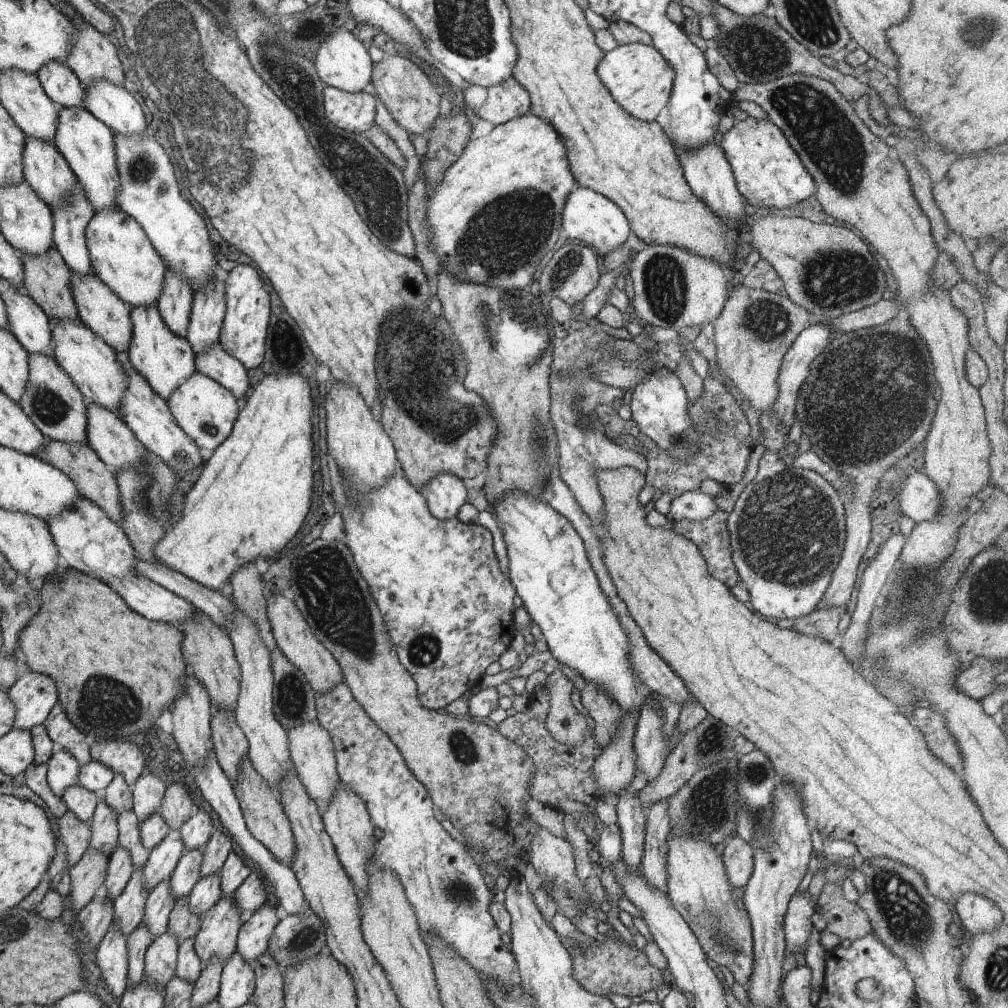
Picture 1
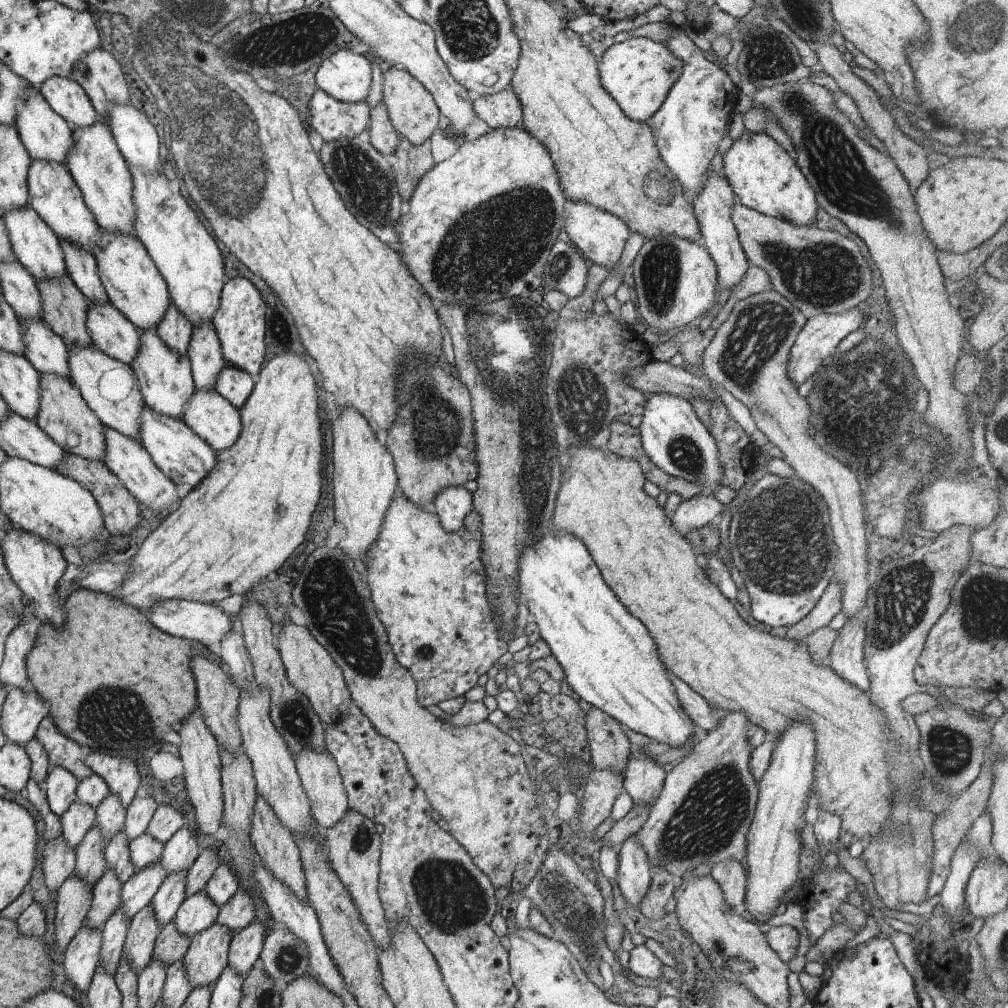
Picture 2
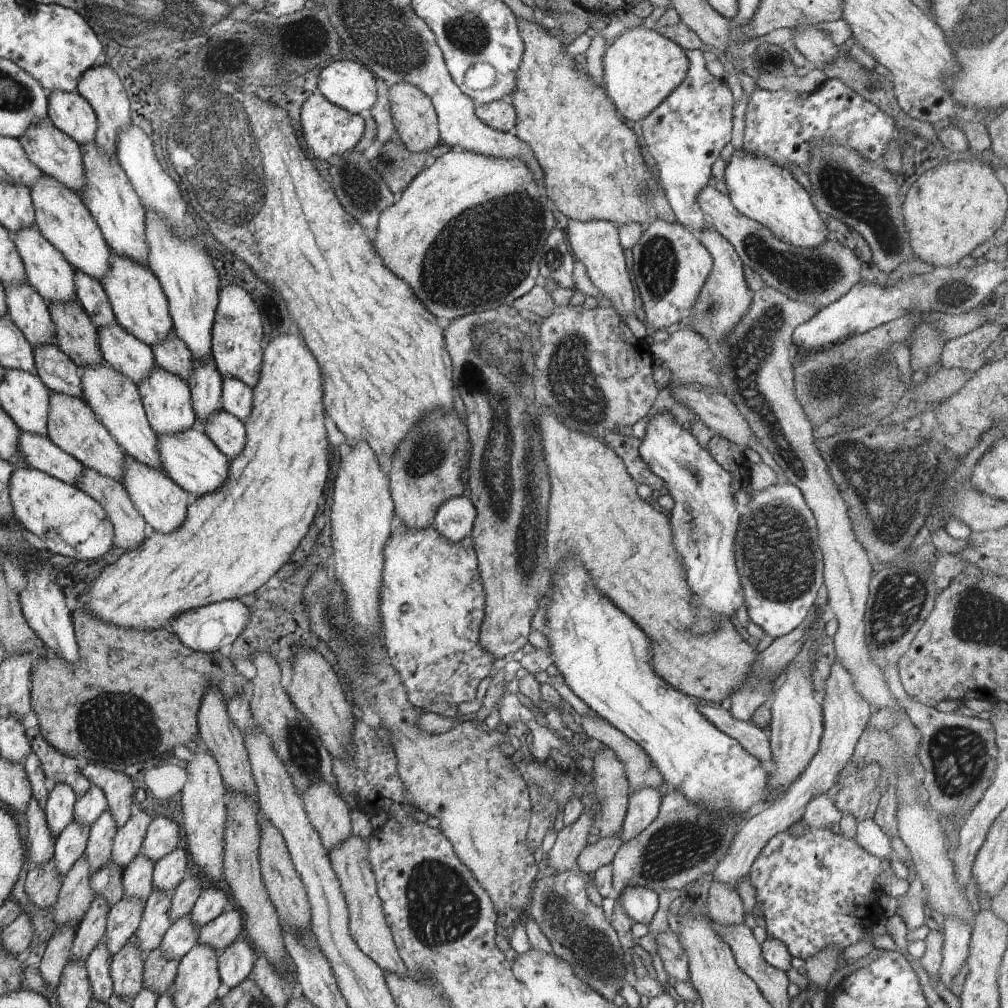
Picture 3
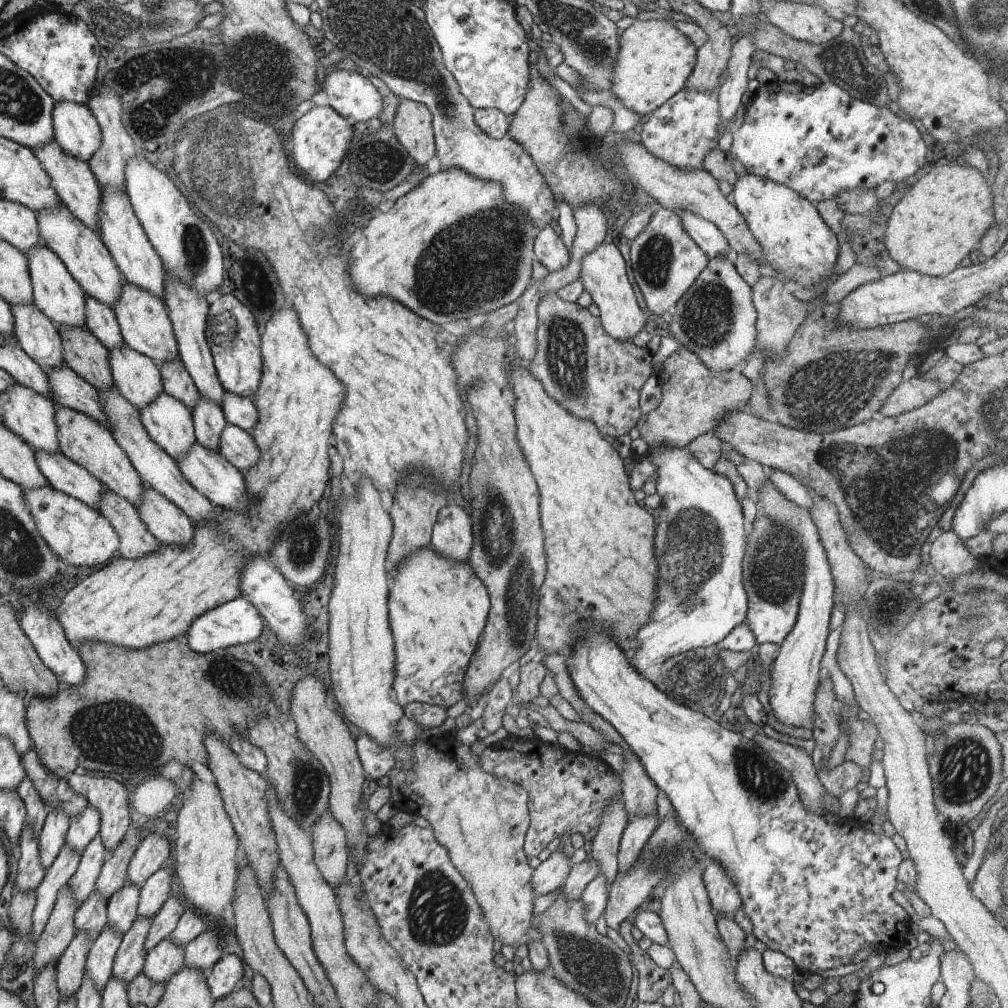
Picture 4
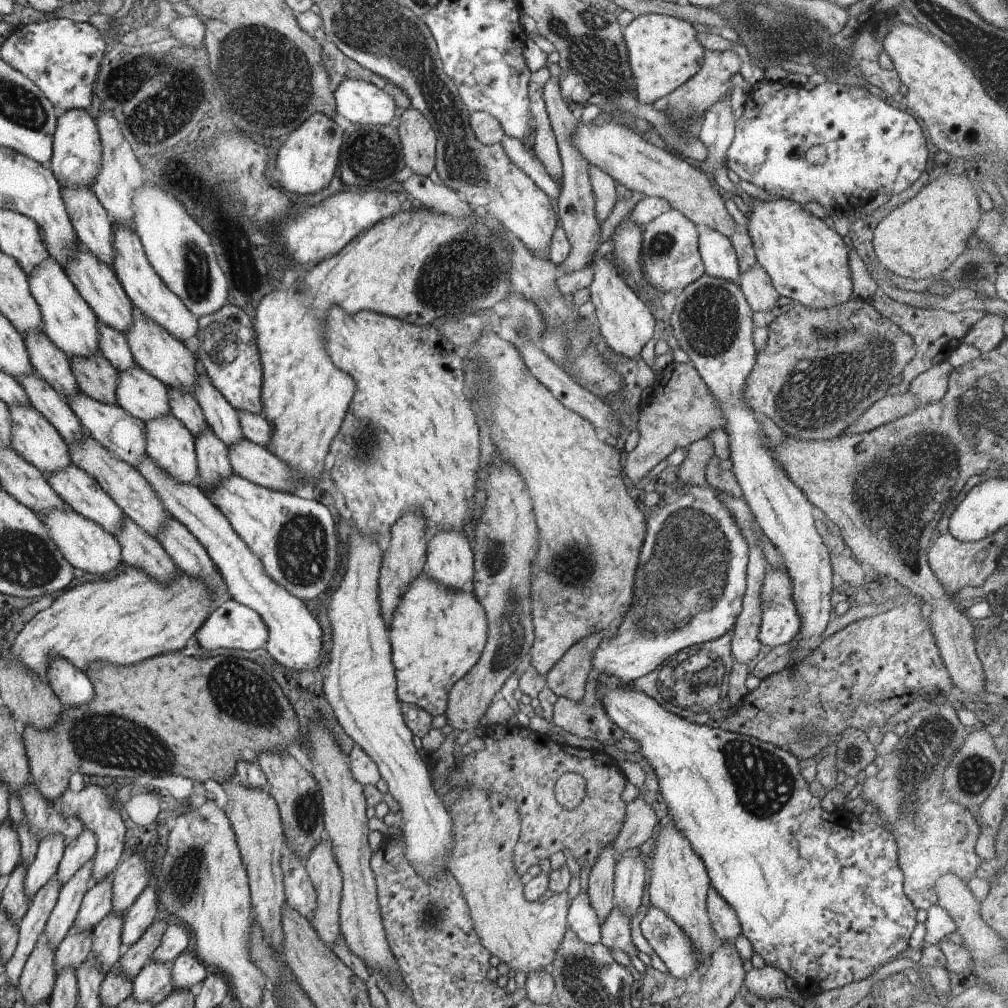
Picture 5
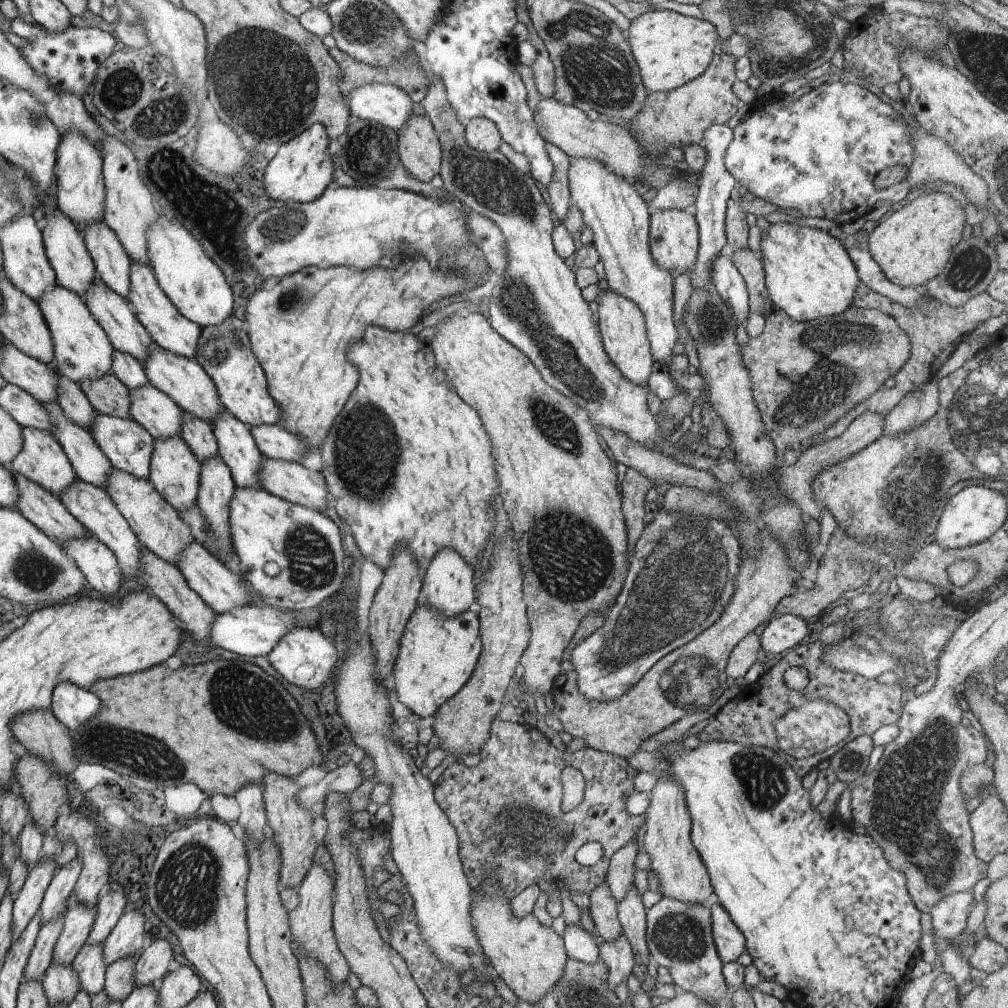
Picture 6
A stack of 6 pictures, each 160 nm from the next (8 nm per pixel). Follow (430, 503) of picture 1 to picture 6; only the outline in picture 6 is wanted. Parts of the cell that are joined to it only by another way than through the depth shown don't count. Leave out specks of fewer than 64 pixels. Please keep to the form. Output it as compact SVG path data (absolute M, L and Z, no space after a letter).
M440 549L423 567L423 588L420 602L426 602L438 614L453 617L466 612L477 600L474 570L454 549Z

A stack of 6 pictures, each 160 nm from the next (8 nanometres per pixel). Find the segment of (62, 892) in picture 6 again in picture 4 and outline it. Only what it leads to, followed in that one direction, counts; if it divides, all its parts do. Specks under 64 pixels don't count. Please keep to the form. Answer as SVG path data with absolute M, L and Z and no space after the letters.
M89 804L80 814L71 818L66 843L82 854L88 843L99 832L100 825L100 811Z

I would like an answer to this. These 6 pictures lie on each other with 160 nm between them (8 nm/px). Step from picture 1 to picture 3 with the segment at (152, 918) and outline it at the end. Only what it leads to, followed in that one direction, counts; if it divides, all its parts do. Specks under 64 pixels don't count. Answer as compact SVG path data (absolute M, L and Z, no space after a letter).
M136 934L130 938L114 956L111 964L113 992L128 1002L143 987L143 960L141 948L137 945Z

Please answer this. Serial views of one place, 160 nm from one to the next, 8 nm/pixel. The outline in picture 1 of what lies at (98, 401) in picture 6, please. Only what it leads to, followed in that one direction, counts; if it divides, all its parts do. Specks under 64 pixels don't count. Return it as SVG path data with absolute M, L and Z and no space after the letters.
M54 246L40 256L23 254L23 290L27 292L51 320L79 319L78 307L72 292L72 270L64 262L63 255Z

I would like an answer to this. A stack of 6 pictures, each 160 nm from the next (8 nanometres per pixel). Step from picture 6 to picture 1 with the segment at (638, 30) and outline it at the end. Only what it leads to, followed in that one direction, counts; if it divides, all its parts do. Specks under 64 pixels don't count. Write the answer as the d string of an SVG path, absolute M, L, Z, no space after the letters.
M628 43L605 53L597 73L609 93L622 108L639 121L659 120L670 100L675 72L668 61L652 45Z

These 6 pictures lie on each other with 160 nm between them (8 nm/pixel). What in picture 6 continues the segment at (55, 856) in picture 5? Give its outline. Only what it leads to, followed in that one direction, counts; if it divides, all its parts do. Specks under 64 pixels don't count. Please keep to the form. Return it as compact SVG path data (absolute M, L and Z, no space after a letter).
M54 859L36 863L28 873L13 902L13 940L17 939L39 911L44 893L57 870Z

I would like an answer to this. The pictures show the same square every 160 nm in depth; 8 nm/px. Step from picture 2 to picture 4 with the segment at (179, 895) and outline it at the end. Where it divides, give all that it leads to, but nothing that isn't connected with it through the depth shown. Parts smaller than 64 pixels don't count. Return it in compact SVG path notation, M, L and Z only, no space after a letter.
M138 917L123 934L123 941L114 959L112 977L124 979L128 983L143 972L148 954L145 942L152 923L152 917Z

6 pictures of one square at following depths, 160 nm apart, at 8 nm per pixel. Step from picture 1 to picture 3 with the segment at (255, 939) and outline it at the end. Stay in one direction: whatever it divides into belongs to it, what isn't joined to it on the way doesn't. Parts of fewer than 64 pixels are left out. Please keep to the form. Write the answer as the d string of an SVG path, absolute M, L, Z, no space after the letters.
M236 939L219 954L218 966L221 982L233 989L253 974L256 950L246 939Z

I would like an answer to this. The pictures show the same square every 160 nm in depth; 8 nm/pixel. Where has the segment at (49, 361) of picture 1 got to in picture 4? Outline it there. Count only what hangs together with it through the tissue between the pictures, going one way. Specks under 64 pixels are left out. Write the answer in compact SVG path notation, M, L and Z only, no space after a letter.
M64 405L58 406L55 418L58 426L60 452L66 458L87 467L106 488L128 499L136 508L138 505L142 505L144 498L143 479L140 478L139 471L135 469L130 456L119 445L111 431L95 418Z

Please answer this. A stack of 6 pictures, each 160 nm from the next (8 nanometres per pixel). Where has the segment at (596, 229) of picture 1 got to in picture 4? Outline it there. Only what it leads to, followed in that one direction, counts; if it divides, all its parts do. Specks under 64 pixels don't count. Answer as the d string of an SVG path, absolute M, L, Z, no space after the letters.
M602 241L584 256L579 278L586 292L597 304L601 323L611 337L621 341L632 341L636 334L644 329L647 317L640 309L634 288L628 279L626 260L614 243Z

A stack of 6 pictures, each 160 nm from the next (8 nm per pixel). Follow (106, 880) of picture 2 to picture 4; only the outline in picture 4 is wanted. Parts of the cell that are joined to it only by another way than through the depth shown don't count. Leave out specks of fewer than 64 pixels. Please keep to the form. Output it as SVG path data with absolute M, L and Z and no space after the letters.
M79 930L57 962L57 987L62 997L76 994L80 988L85 966L94 938Z

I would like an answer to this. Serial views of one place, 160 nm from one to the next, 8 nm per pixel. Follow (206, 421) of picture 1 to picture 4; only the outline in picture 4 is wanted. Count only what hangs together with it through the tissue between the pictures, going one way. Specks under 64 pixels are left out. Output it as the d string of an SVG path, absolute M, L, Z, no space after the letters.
M227 423L220 435L218 451L243 473L248 472L262 458L253 436L230 423Z

